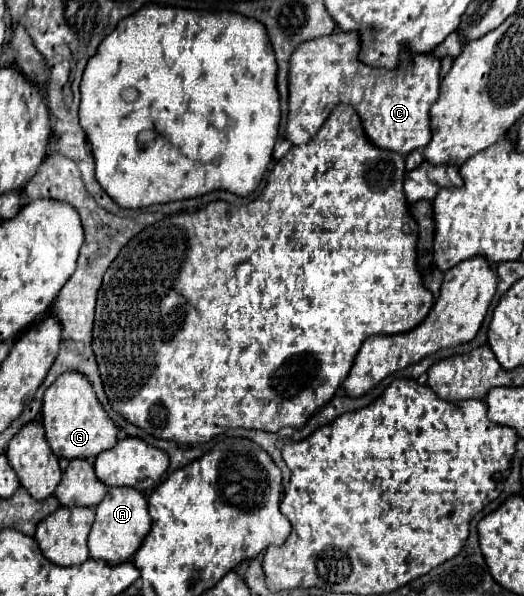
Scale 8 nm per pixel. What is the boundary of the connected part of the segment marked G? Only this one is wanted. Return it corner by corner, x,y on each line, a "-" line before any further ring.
63,373
57,381
45,391
41,407
41,423
45,427
45,437
55,457
65,459
89,459
93,461
101,451
115,447
117,443
117,425
107,417
103,405
97,401
89,381
75,373

